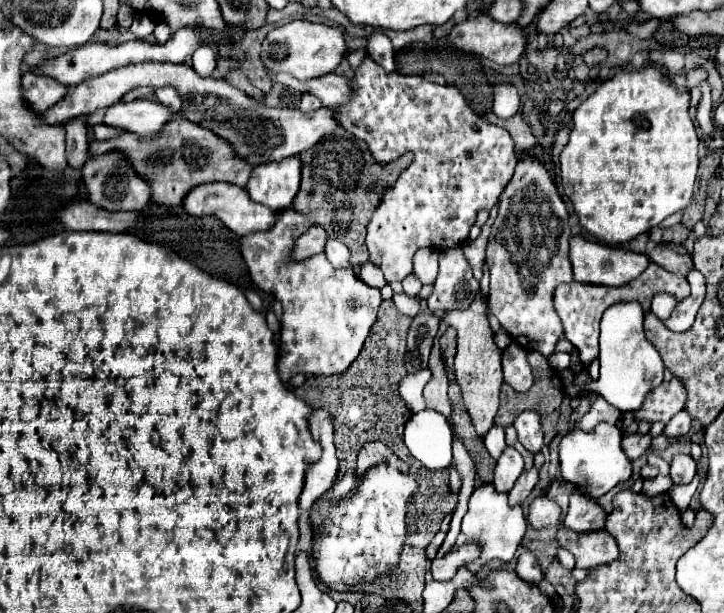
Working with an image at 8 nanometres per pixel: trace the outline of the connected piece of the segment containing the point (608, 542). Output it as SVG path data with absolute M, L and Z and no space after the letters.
M566 527L558 533L558 545L576 557L576 567L592 569L610 563L618 557L618 545L606 531L598 533L570 533Z

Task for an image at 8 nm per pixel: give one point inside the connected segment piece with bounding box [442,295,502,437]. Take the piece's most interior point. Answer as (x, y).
(477, 362)

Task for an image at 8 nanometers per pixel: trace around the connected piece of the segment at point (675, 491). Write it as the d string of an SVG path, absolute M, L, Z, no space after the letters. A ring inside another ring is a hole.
M696 473L696 477L692 479L690 485L682 485L682 487L672 487L668 493L674 501L674 505L680 509L680 511L686 511L688 509L688 503L692 499L692 495L696 493L696 487L700 483L700 473Z

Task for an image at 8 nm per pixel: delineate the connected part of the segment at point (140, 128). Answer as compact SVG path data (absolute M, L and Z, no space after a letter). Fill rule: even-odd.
M136 99L130 103L118 103L108 107L104 123L136 135L154 135L162 129L162 125L166 125L166 121L174 117L174 113L170 113L164 105L156 101Z

